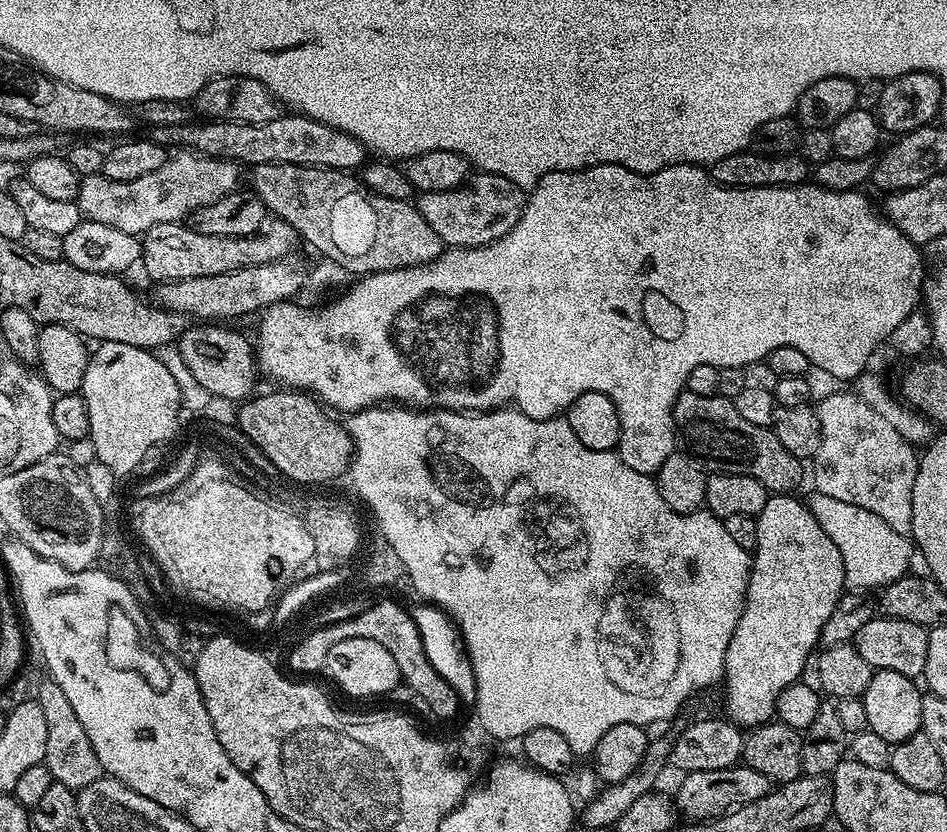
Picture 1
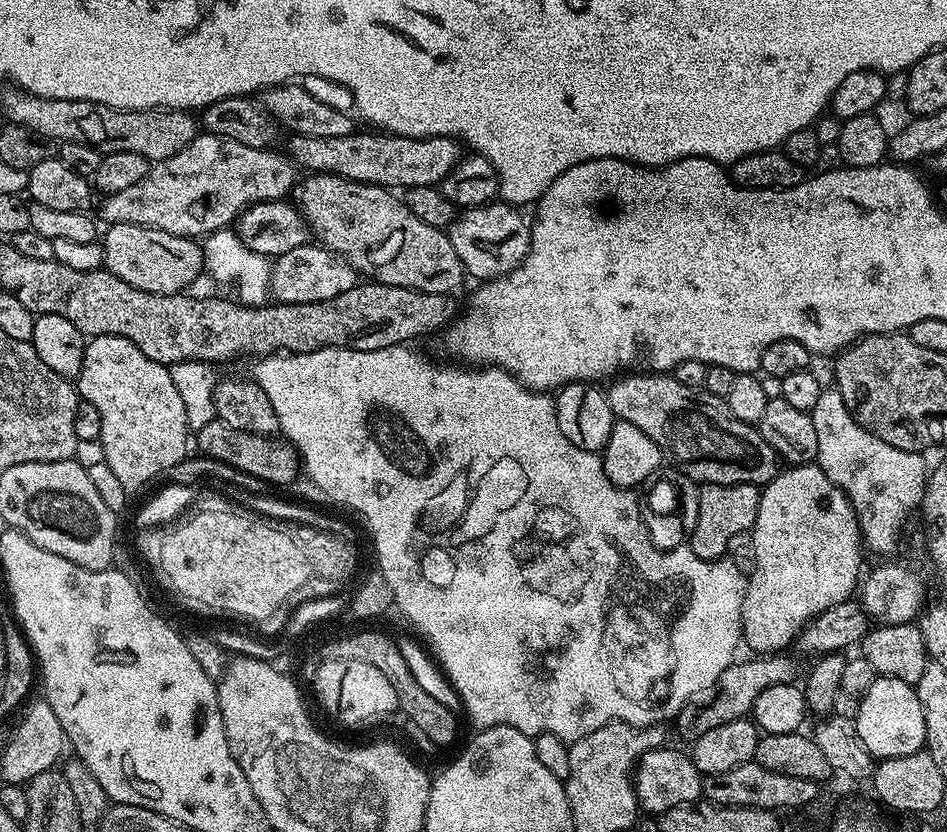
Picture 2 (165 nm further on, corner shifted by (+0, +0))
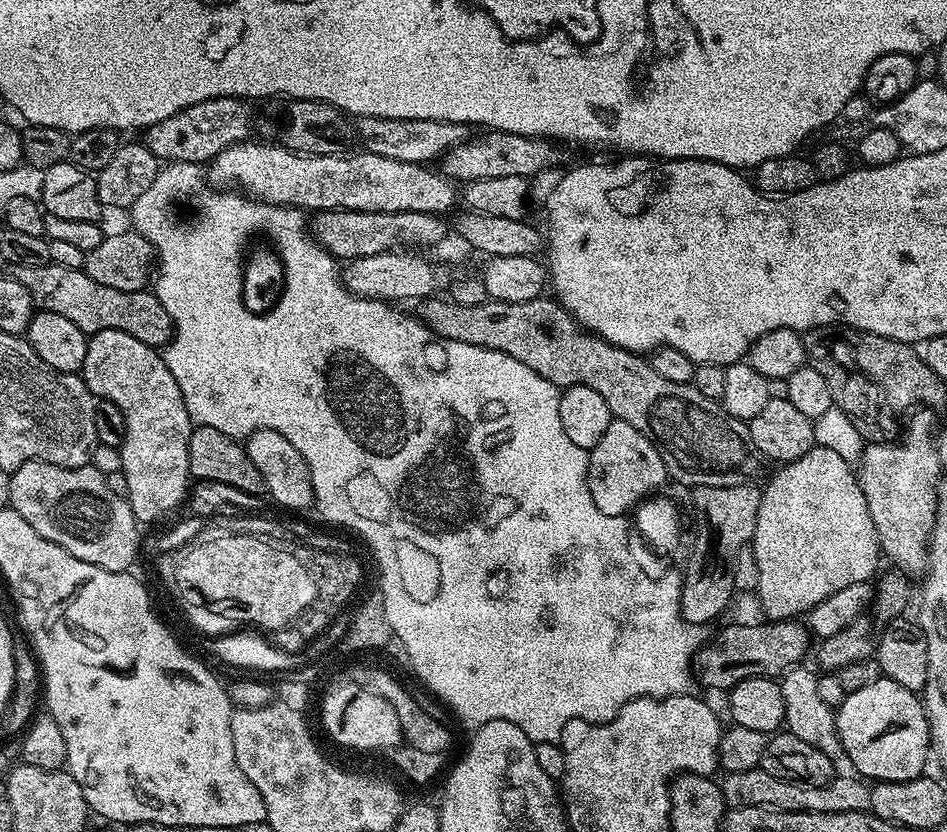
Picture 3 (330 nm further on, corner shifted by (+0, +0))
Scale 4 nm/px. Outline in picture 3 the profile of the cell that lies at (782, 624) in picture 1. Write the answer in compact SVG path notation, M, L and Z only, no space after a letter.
M814 446L809 452L802 454L802 458L787 461L777 468L780 469L773 474L772 481L766 486L763 485L758 506L758 522L750 545L754 550L754 558L758 558L758 586L755 595L760 596L760 608L768 615L765 617L769 621L803 617L811 608L818 606L822 598L830 598L830 594L838 594L838 590L846 590L846 586L854 586L854 582L871 581L877 575L876 567L879 566L880 560L882 561L878 534L874 530L874 522L870 518L870 510L866 506L866 498L860 489L860 481L853 465L847 464L839 454L834 454L834 450Z

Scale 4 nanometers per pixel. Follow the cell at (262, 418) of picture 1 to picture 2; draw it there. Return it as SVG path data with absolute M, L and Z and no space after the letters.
M218 419L206 422L206 426L195 429L194 444L195 447L196 444L200 447L198 452L201 457L214 459L218 464L229 464L238 471L264 480L268 486L292 484L296 480L296 475L301 475L302 472L300 455L287 439L259 436L246 430L234 430L226 426L226 422Z

